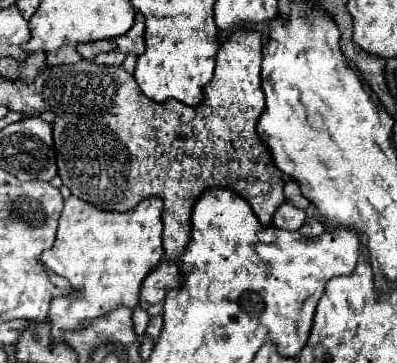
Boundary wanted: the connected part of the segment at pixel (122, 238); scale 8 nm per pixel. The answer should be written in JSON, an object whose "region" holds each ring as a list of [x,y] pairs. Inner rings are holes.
{"region":[[[70,196],[58,220],[56,242],[50,250],[42,252],[44,266],[64,276],[74,288],[72,296],[56,298],[50,304],[52,336],[64,340],[62,332],[66,328],[78,328],[82,322],[104,316],[122,304],[136,308],[140,284],[162,256],[162,200],[158,196],[142,200],[128,212],[100,210]]]}

